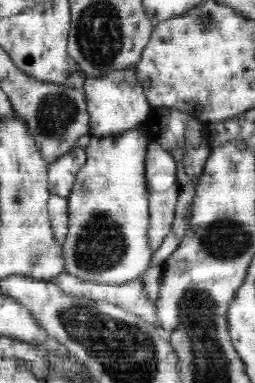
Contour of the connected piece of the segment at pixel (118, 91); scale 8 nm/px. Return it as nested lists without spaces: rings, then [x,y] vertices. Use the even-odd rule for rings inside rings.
[[[136,70],[109,72],[96,78],[87,78],[82,91],[90,115],[90,135],[98,138],[119,135],[143,125],[152,109]]]

